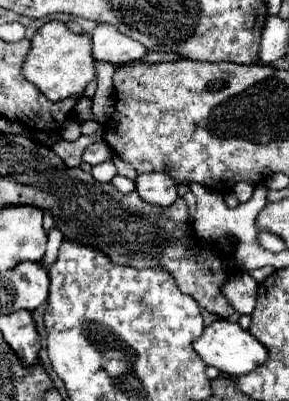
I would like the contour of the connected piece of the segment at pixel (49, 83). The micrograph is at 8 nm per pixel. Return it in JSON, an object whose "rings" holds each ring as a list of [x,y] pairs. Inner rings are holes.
{"rings":[[[49,21],[31,39],[31,49],[23,63],[23,77],[31,81],[49,101],[61,101],[83,93],[93,75],[95,61],[91,57],[91,39],[85,33],[73,33],[63,21]]]}

